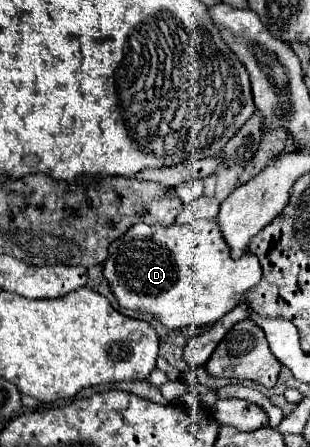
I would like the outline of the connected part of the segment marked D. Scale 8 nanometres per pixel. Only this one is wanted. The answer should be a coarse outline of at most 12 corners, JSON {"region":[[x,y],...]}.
{"region":[[215,221],[137,223],[103,275],[121,307],[211,325],[261,281]]}

